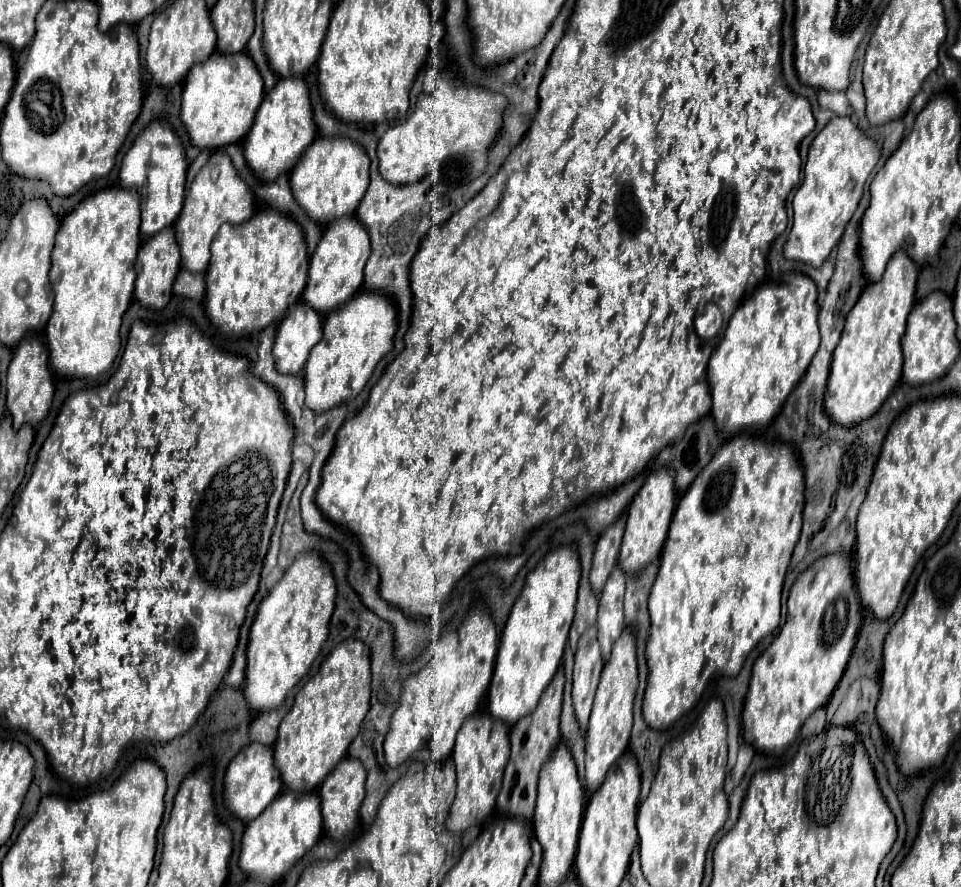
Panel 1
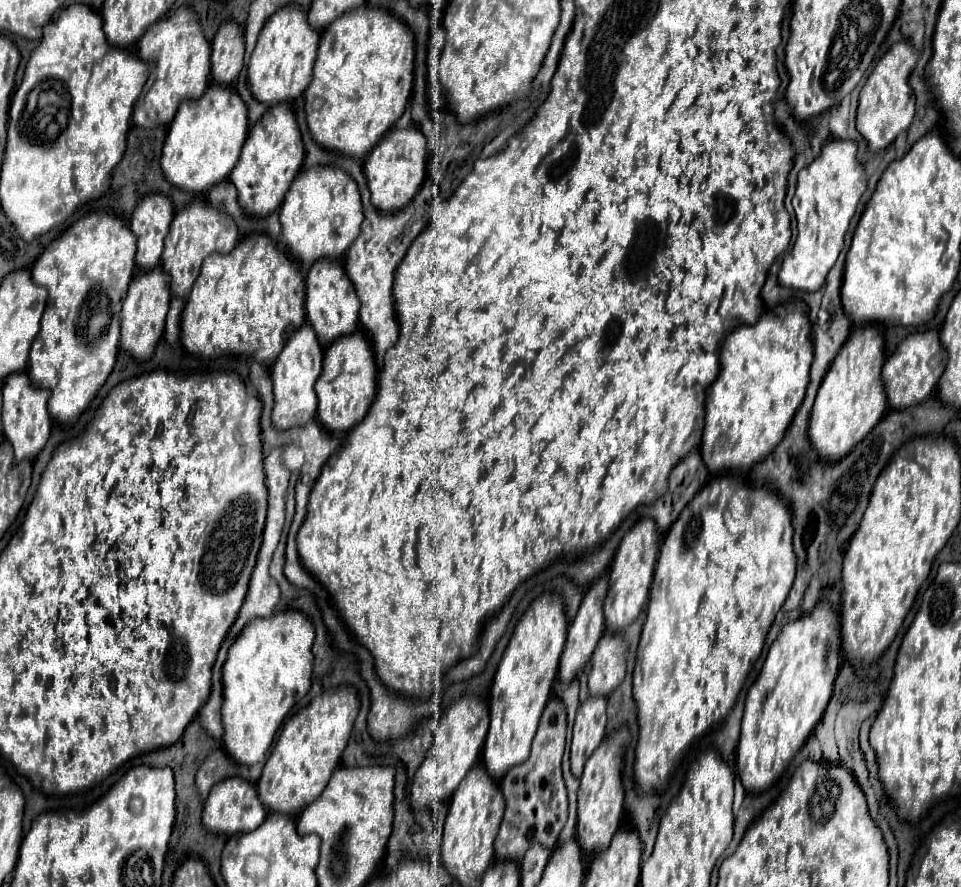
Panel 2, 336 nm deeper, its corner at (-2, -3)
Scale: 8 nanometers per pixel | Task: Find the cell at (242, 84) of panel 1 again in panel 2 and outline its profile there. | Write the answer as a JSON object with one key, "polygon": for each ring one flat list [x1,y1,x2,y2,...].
{"polygon":[[211,84,201,100,181,102,181,106,169,126,169,134,165,138,163,156,161,156,161,170,163,170,165,178,173,186,177,186,179,190,209,192,217,182,223,182,225,178,229,178,229,174,239,158,245,138,247,138,247,106,243,104,239,94,231,86]]}

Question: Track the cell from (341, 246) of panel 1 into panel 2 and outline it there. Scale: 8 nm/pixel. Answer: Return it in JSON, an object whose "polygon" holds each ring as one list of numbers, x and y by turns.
{"polygon":[[317,260,307,274,307,320,313,326,321,346,329,346,345,334,353,334,359,324,359,298,345,274,341,262,335,260]]}

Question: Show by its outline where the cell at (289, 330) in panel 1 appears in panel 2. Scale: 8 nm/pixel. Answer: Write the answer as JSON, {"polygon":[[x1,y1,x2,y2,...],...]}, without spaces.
{"polygon":[[305,324,301,330,297,330,285,344,283,352,279,354,277,362,271,368,273,378,273,412,271,422,277,430,289,430,295,426,303,426,305,422,311,422,317,412,317,396,315,396,315,382,321,374,323,364,323,348,317,342,317,336,309,324]]}

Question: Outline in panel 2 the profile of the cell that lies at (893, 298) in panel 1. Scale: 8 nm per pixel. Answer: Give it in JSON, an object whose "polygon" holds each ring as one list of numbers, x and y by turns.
{"polygon":[[875,326,855,330,833,360,819,386,807,430,809,442,823,462,839,462,845,458,881,420,887,408,887,396,881,382,883,362,883,336]]}

